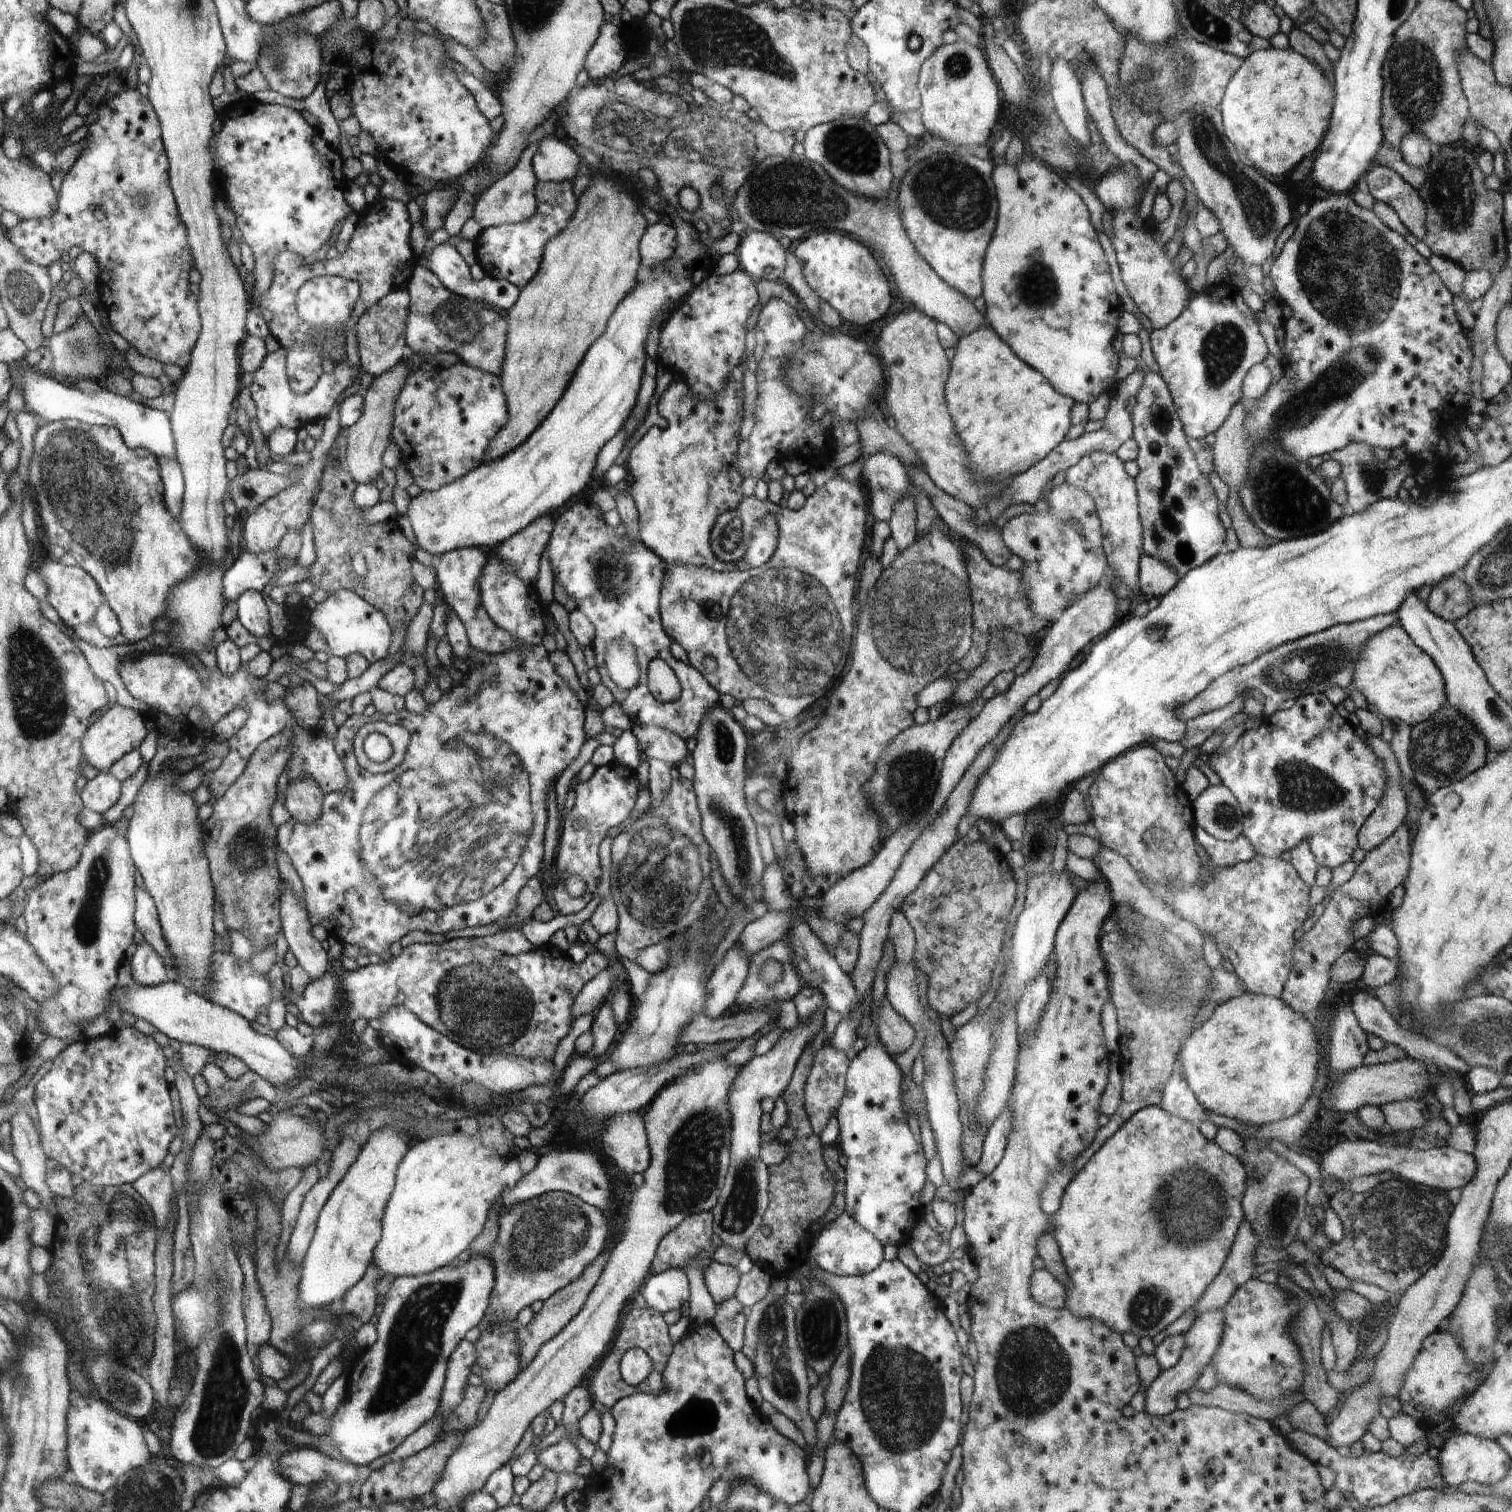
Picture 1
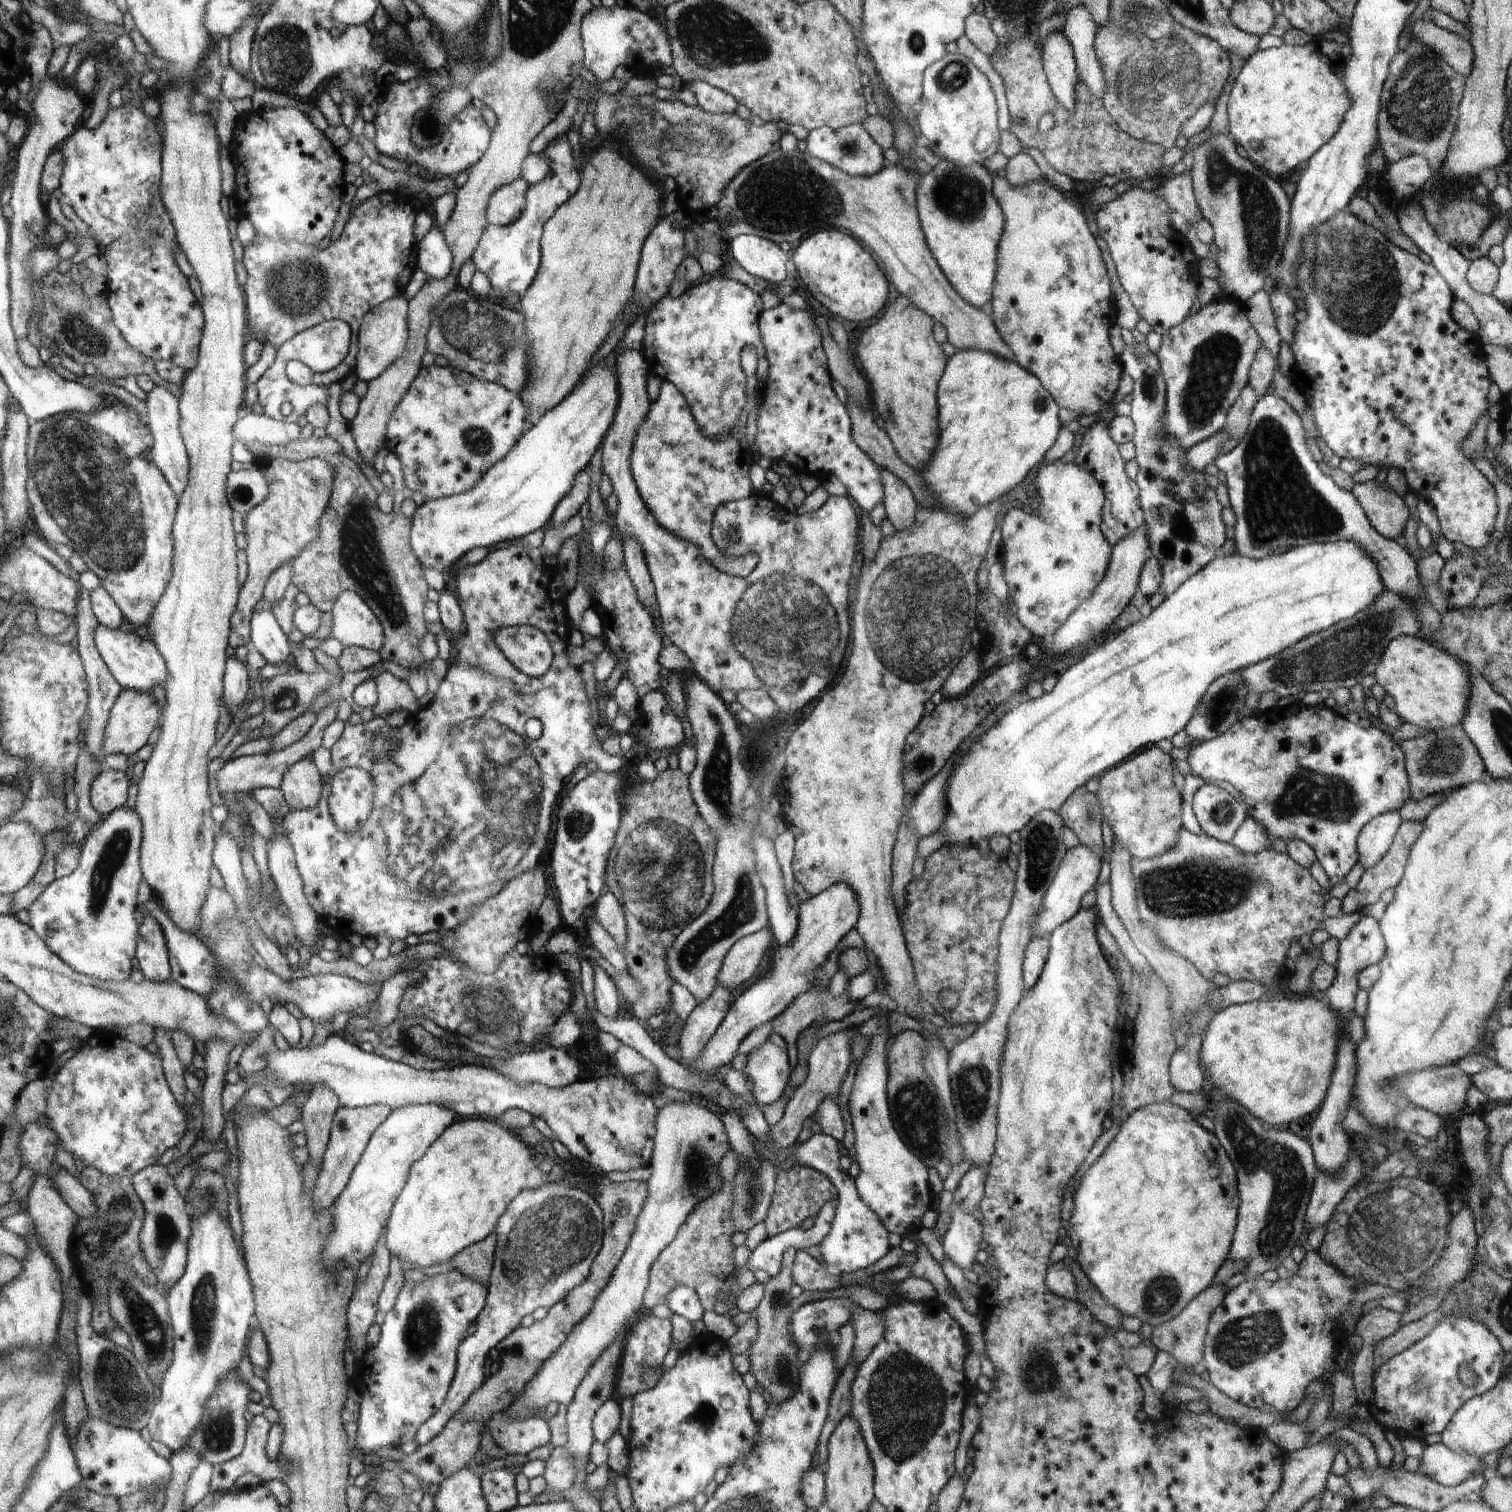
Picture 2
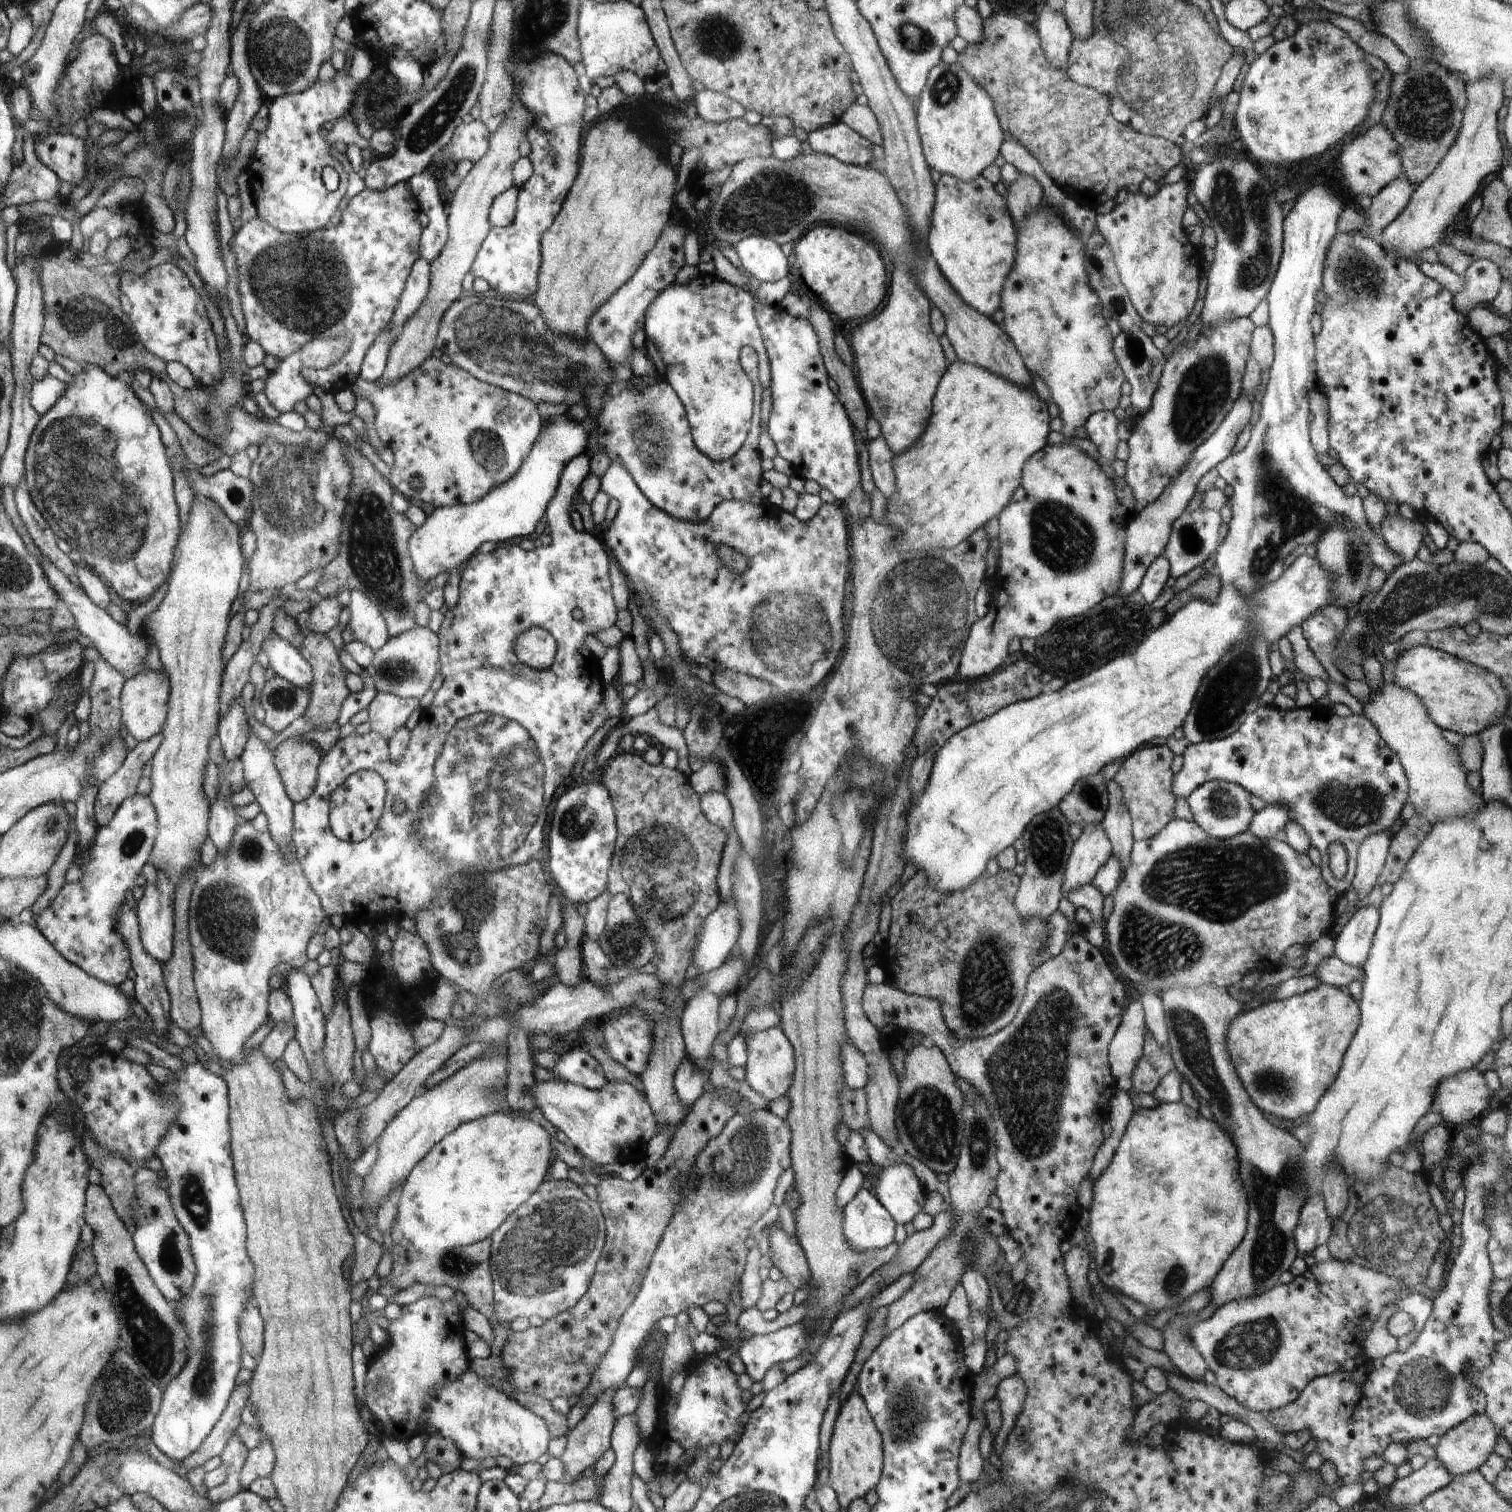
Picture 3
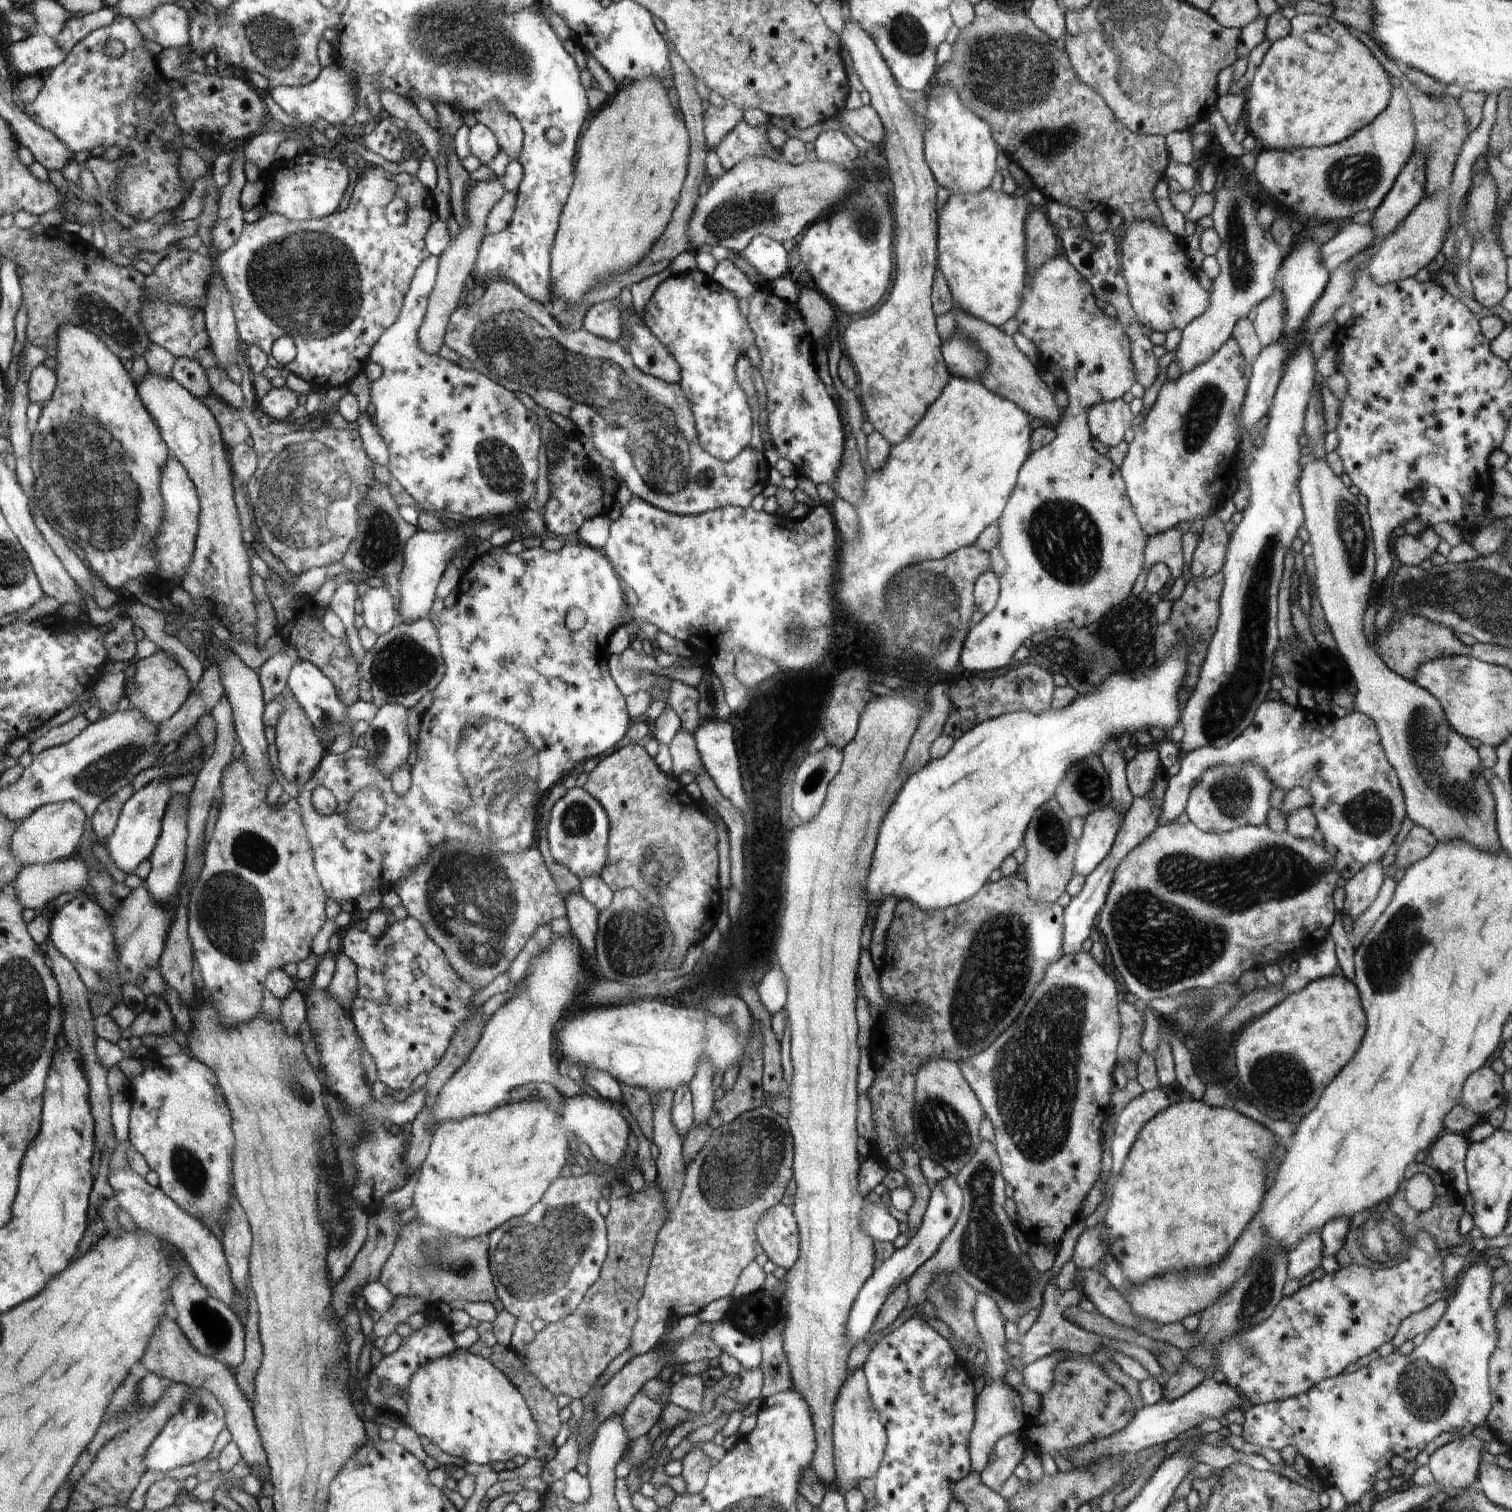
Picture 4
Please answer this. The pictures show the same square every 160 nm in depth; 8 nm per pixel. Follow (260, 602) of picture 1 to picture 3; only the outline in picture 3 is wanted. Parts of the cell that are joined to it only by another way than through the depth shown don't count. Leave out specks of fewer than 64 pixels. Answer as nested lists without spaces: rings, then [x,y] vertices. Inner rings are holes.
[[[269,635],[261,650],[269,658],[269,666],[276,675],[287,680],[291,685],[299,689],[306,689],[311,694],[311,685],[314,680],[314,672],[311,664],[302,655],[302,652],[282,637],[270,638]]]

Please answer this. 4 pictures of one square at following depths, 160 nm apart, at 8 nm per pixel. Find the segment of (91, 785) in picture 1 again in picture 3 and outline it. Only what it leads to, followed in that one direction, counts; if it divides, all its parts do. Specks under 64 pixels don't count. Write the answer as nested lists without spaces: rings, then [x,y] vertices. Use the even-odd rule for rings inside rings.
[[[160,731],[154,738],[140,741],[130,751],[124,766],[119,772],[102,784],[96,805],[97,819],[102,827],[111,824],[124,801],[138,795],[138,784],[144,778],[146,766],[156,756],[156,751],[162,739],[163,734]]]

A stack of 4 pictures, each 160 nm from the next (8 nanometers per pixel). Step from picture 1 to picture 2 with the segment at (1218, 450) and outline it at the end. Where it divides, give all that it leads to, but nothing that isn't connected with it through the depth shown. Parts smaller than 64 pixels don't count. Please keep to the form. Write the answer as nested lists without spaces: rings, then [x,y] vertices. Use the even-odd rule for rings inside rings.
[[[1246,385],[1238,395],[1235,403],[1227,410],[1225,428],[1231,438],[1241,439],[1248,430],[1249,420],[1259,394],[1250,385]]]

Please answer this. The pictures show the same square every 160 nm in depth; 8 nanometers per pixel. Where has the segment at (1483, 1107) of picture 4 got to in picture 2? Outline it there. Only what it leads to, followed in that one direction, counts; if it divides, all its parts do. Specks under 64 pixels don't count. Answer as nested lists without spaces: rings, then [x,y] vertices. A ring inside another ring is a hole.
[[[1446,1065],[1445,1067],[1424,1070],[1417,1073],[1408,1074],[1396,1084],[1402,1088],[1404,1096],[1408,1096],[1410,1104],[1429,1110],[1439,1117],[1454,1116],[1468,1110],[1466,1093],[1473,1085],[1470,1075],[1467,1075],[1458,1065]]]

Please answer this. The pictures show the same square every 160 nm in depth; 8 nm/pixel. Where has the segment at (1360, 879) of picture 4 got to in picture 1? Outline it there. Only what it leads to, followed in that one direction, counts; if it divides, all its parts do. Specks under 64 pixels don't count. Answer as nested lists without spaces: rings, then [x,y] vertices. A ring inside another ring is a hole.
[[[1367,732],[1366,737],[1366,743],[1371,746],[1374,754],[1382,760],[1387,776],[1387,788],[1384,791],[1384,796],[1380,799],[1379,805],[1372,811],[1372,814],[1364,821],[1358,833],[1360,848],[1368,852],[1380,846],[1387,838],[1390,838],[1396,832],[1396,829],[1399,829],[1400,825],[1407,820],[1408,805],[1407,796],[1404,794],[1401,785],[1401,770],[1390,745],[1381,736],[1372,736],[1372,734]]]

